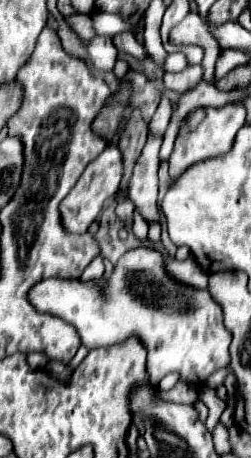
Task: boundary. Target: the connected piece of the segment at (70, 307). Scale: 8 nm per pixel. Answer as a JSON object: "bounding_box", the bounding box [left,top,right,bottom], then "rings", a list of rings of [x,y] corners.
{"bounding_box":[27,246,231,386],"rings":[[[137,246],[127,250],[113,266],[111,274],[103,278],[103,284],[99,280],[83,282],[75,278],[47,278],[29,288],[27,300],[37,312],[47,312],[65,320],[67,324],[73,324],[81,338],[81,344],[89,350],[121,344],[127,338],[135,336],[147,350],[147,372],[153,386],[157,386],[159,380],[169,372],[177,372],[181,380],[187,380],[191,384],[207,382],[215,370],[229,364],[231,332],[223,326],[221,306],[213,300],[209,288],[195,288],[175,280],[165,268],[163,254],[153,246]]]}

